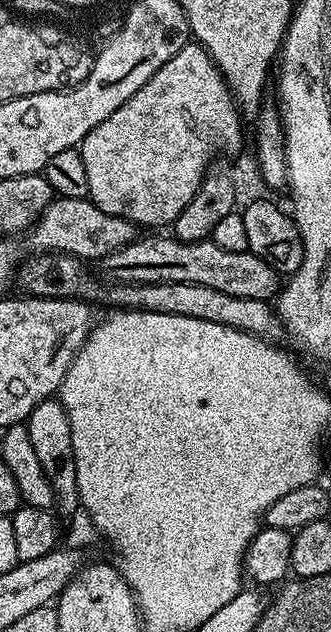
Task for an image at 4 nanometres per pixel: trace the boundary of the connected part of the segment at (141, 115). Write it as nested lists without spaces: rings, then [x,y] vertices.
[[[195,42],[182,46],[182,50],[178,50],[178,54],[174,54],[174,58],[170,58],[170,62],[166,62],[166,66],[158,69],[150,78],[150,82],[146,82],[146,86],[142,86],[142,90],[138,90],[130,98],[126,98],[126,102],[122,102],[122,106],[118,106],[118,110],[114,110],[114,114],[110,114],[110,118],[106,118],[106,122],[98,122],[98,126],[94,126],[94,130],[90,130],[90,134],[86,134],[84,141],[78,145],[82,163],[86,168],[87,181],[89,182],[87,199],[91,200],[94,206],[98,206],[98,210],[106,210],[106,214],[126,218],[131,224],[137,226],[145,224],[148,230],[163,229],[160,228],[163,224],[172,226],[178,216],[182,214],[182,210],[185,210],[187,204],[194,198],[195,192],[199,190],[200,184],[210,172],[208,163],[215,156],[222,155],[223,152],[239,150],[240,120],[242,121],[242,113],[236,106],[232,91],[228,88],[224,75],[220,73],[218,66],[210,58],[207,50]]]

